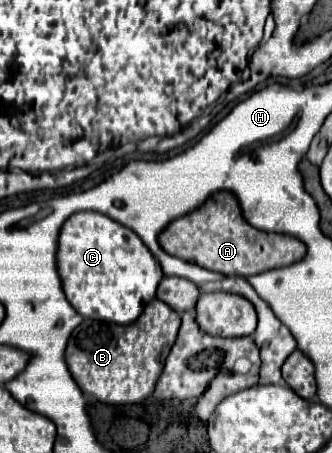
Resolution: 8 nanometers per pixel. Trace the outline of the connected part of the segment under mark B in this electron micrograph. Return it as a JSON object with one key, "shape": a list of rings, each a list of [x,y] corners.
{"shape":[[[154,298],[144,308],[142,316],[128,326],[86,318],[70,336],[66,346],[66,364],[84,394],[114,406],[138,404],[152,396],[164,360],[176,342],[178,330],[180,316],[158,298]]]}

